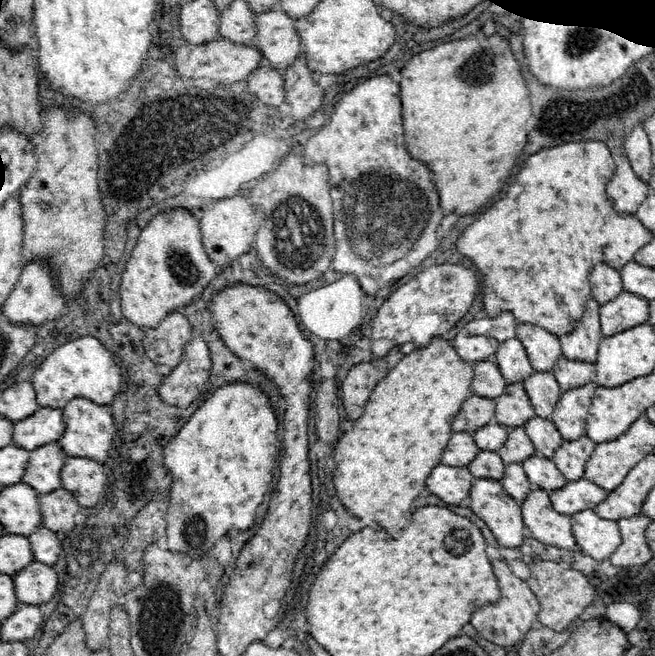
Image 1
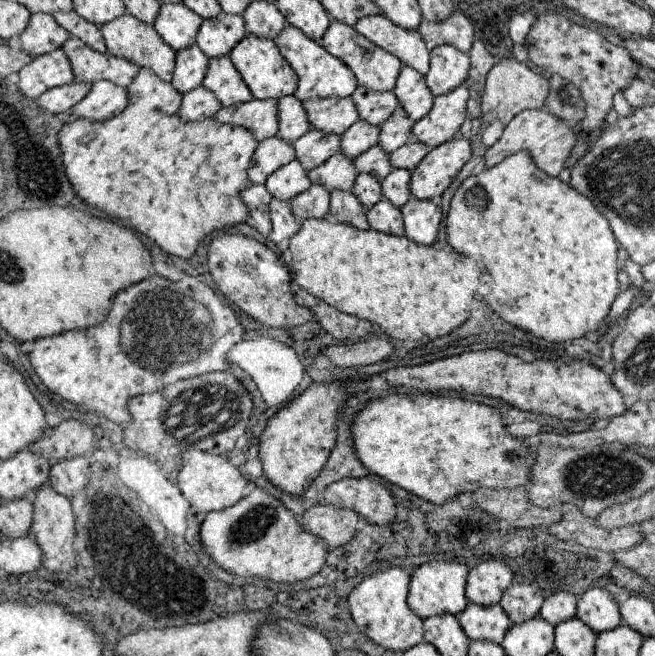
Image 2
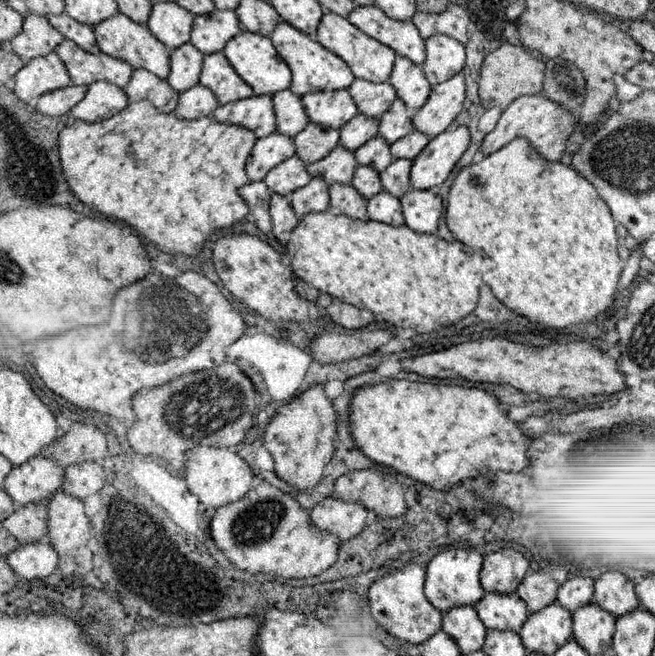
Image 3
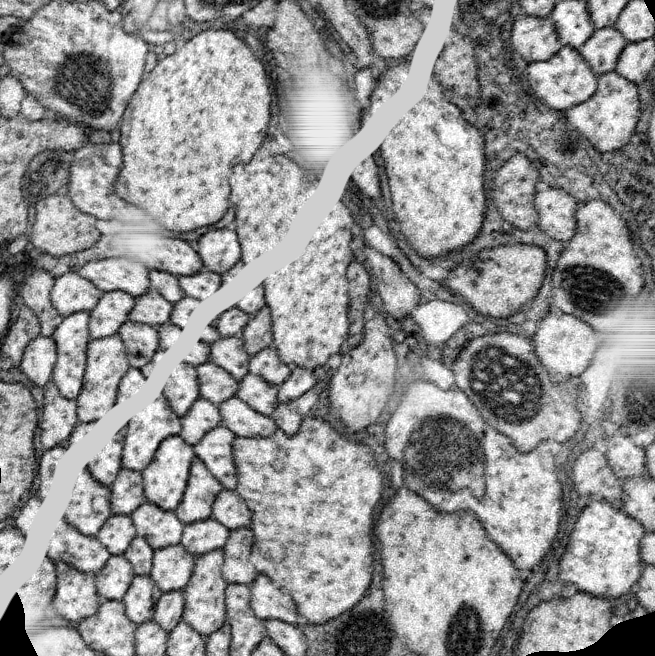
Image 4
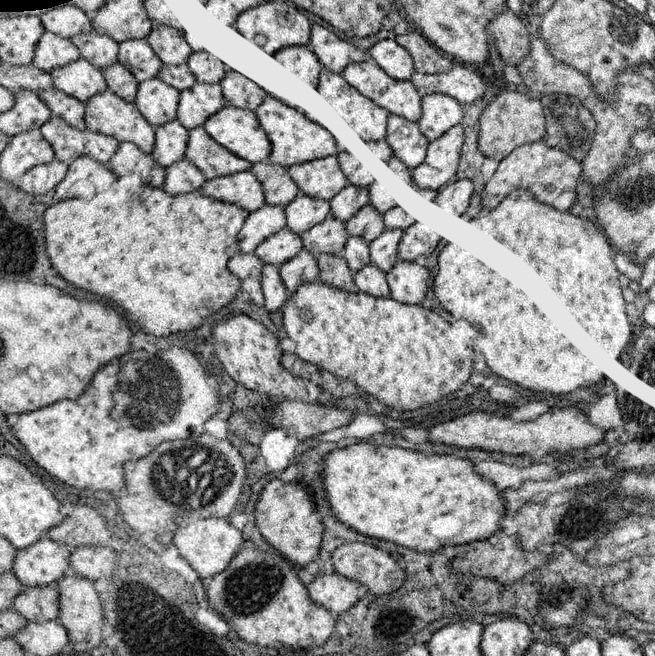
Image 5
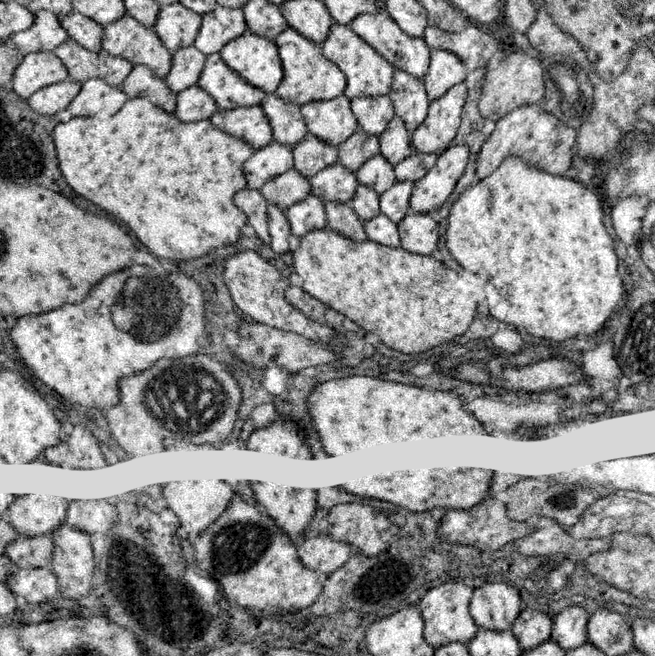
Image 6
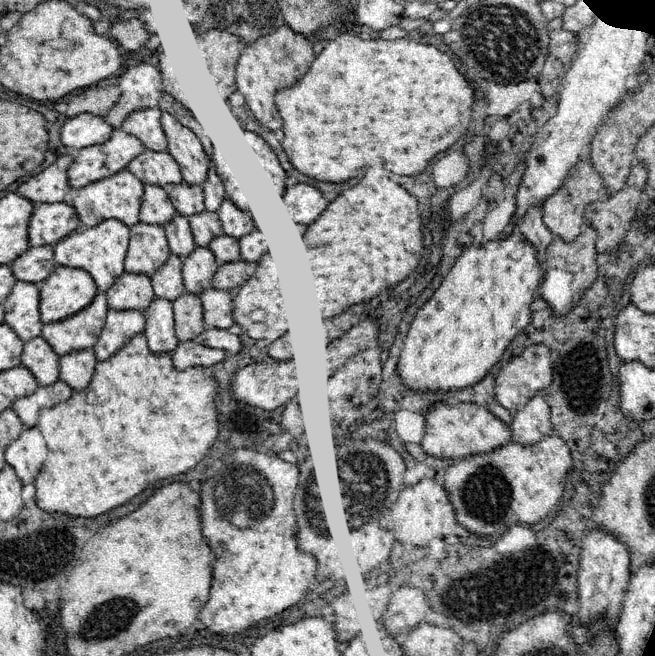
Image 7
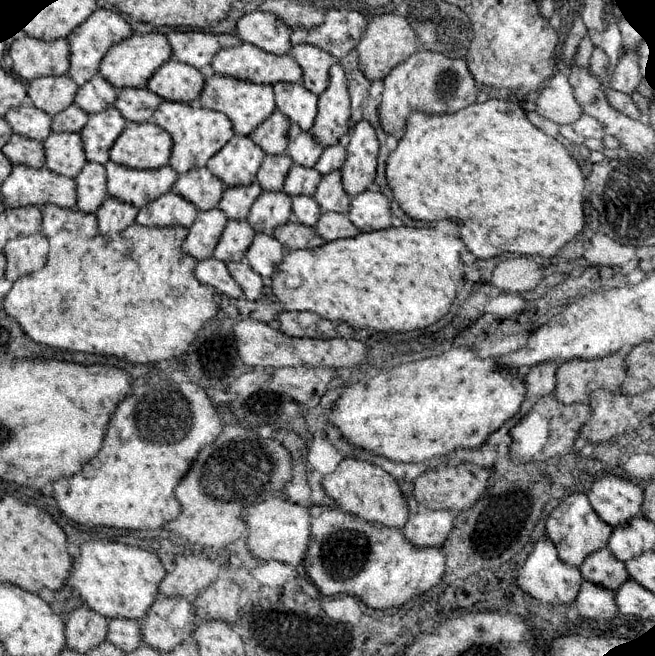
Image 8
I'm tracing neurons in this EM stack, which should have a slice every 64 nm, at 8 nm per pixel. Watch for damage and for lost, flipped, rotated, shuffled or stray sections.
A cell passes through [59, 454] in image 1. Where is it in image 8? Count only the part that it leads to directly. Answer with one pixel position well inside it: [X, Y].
[628, 542]

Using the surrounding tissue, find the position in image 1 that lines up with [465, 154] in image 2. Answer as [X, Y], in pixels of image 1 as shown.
[503, 538]

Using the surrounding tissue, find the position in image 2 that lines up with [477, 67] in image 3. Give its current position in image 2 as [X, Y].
[482, 83]

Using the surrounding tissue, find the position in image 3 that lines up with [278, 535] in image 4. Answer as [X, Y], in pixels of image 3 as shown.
[156, 139]

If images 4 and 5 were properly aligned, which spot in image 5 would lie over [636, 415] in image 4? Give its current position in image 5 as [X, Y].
[121, 580]

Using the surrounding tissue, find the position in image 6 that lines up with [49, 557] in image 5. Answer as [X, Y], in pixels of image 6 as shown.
[40, 500]

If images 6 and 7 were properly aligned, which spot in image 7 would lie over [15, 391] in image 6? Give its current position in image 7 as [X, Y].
[267, 645]

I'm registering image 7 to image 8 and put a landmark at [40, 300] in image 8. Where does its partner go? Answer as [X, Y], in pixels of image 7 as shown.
[69, 483]

